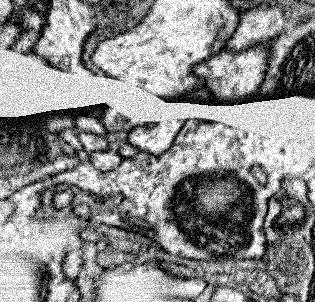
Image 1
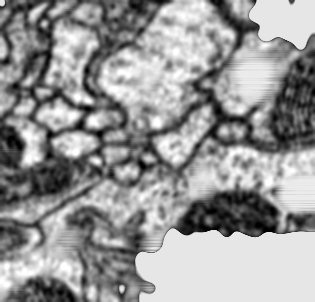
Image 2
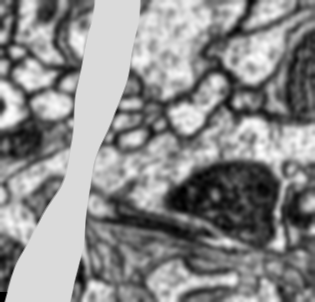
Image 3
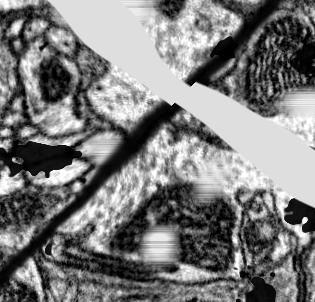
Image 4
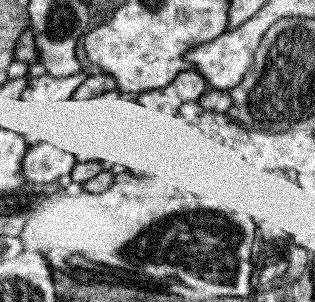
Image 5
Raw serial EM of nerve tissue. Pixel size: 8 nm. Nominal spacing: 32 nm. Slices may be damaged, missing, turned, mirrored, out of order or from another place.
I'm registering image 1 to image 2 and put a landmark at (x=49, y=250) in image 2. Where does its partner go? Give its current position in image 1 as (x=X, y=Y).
(x=25, y=224)

